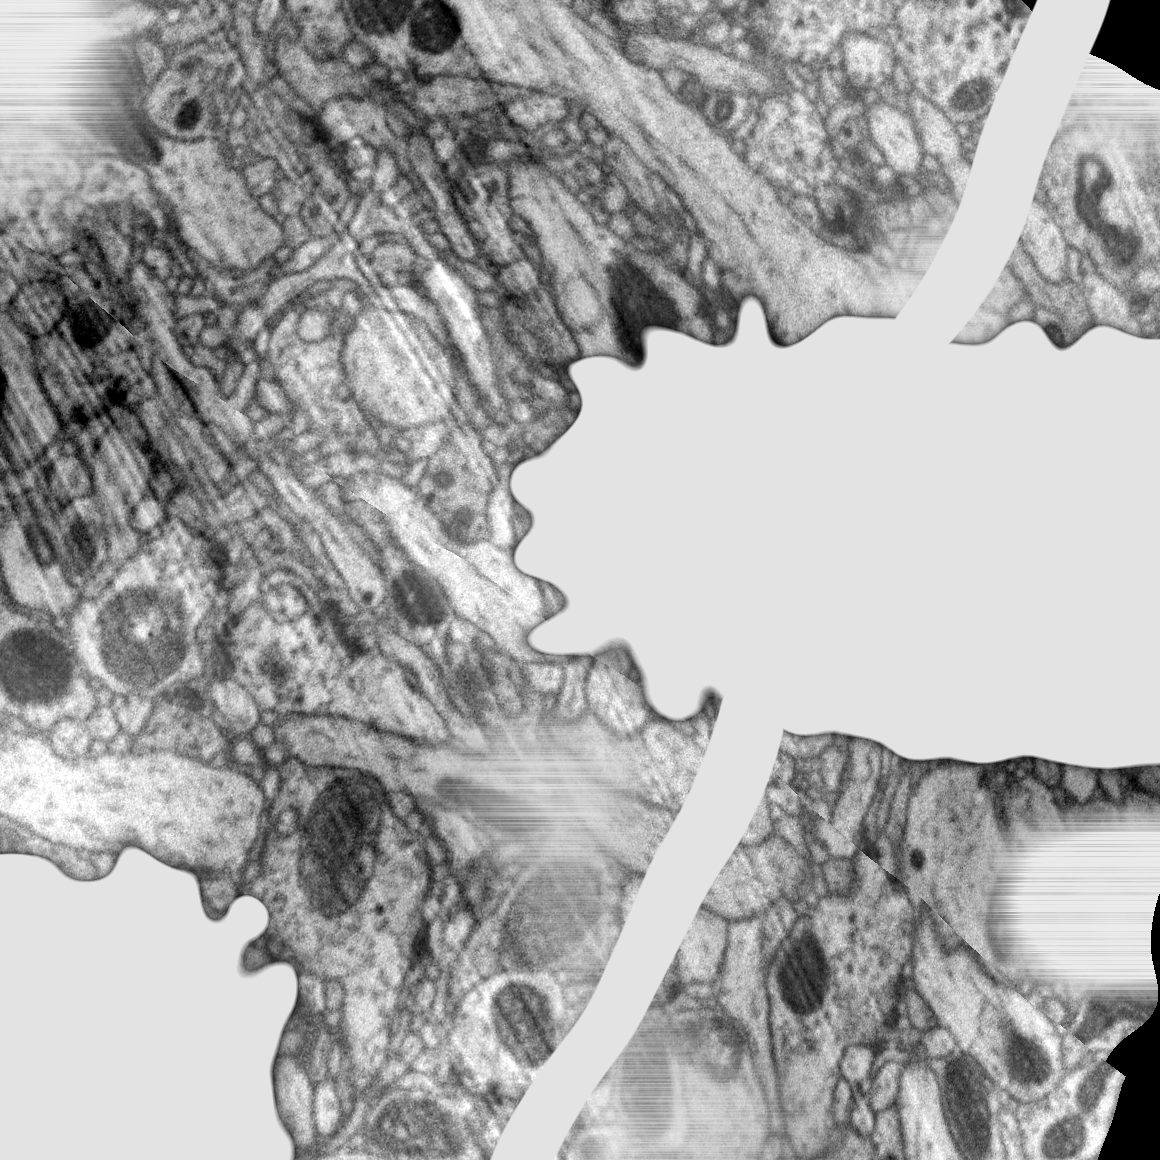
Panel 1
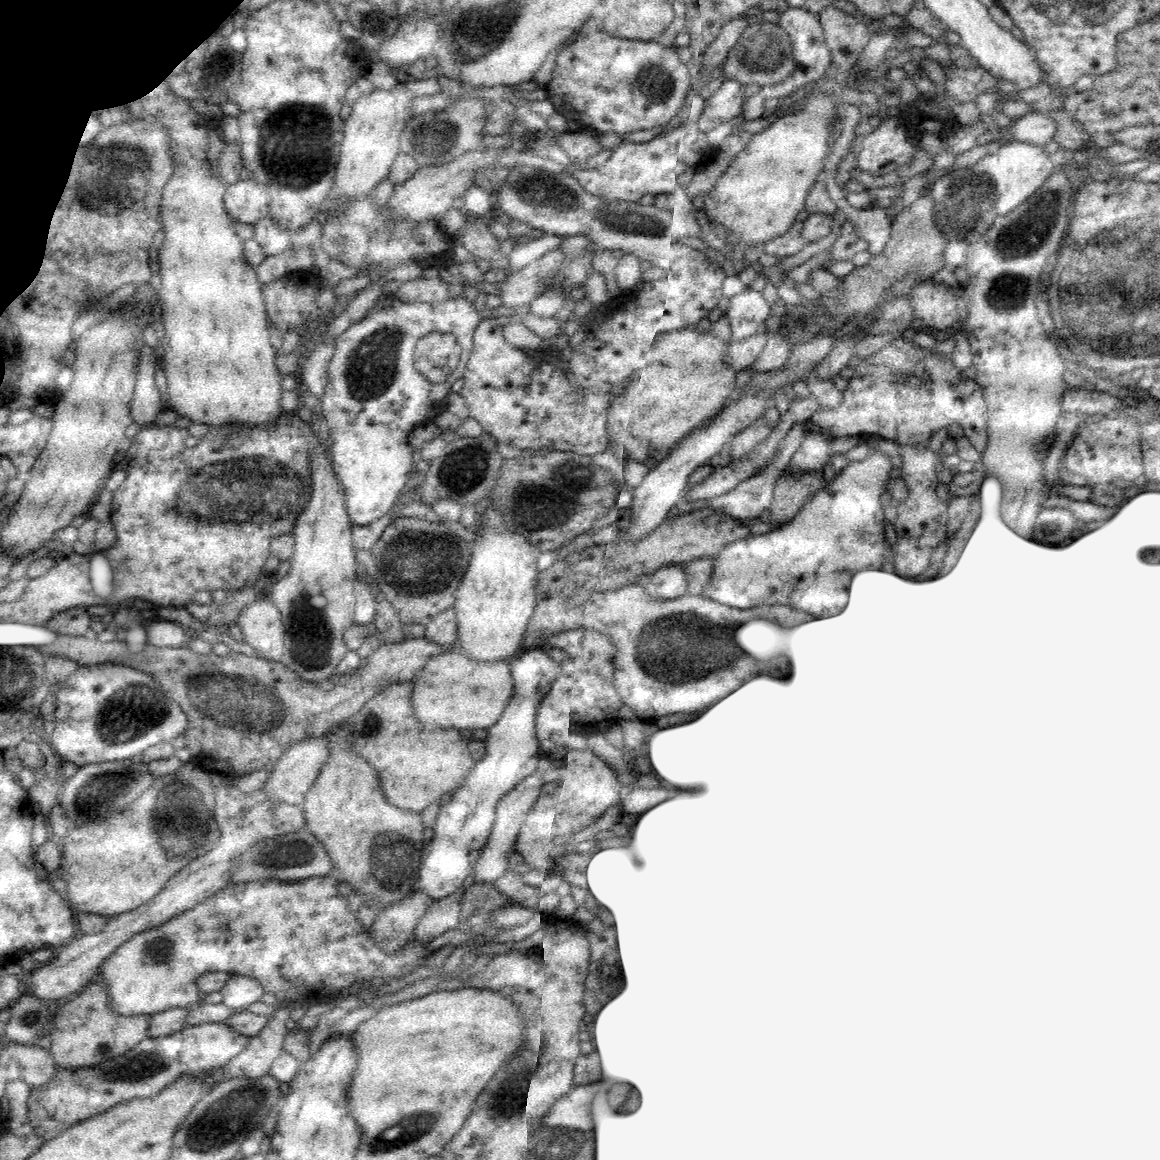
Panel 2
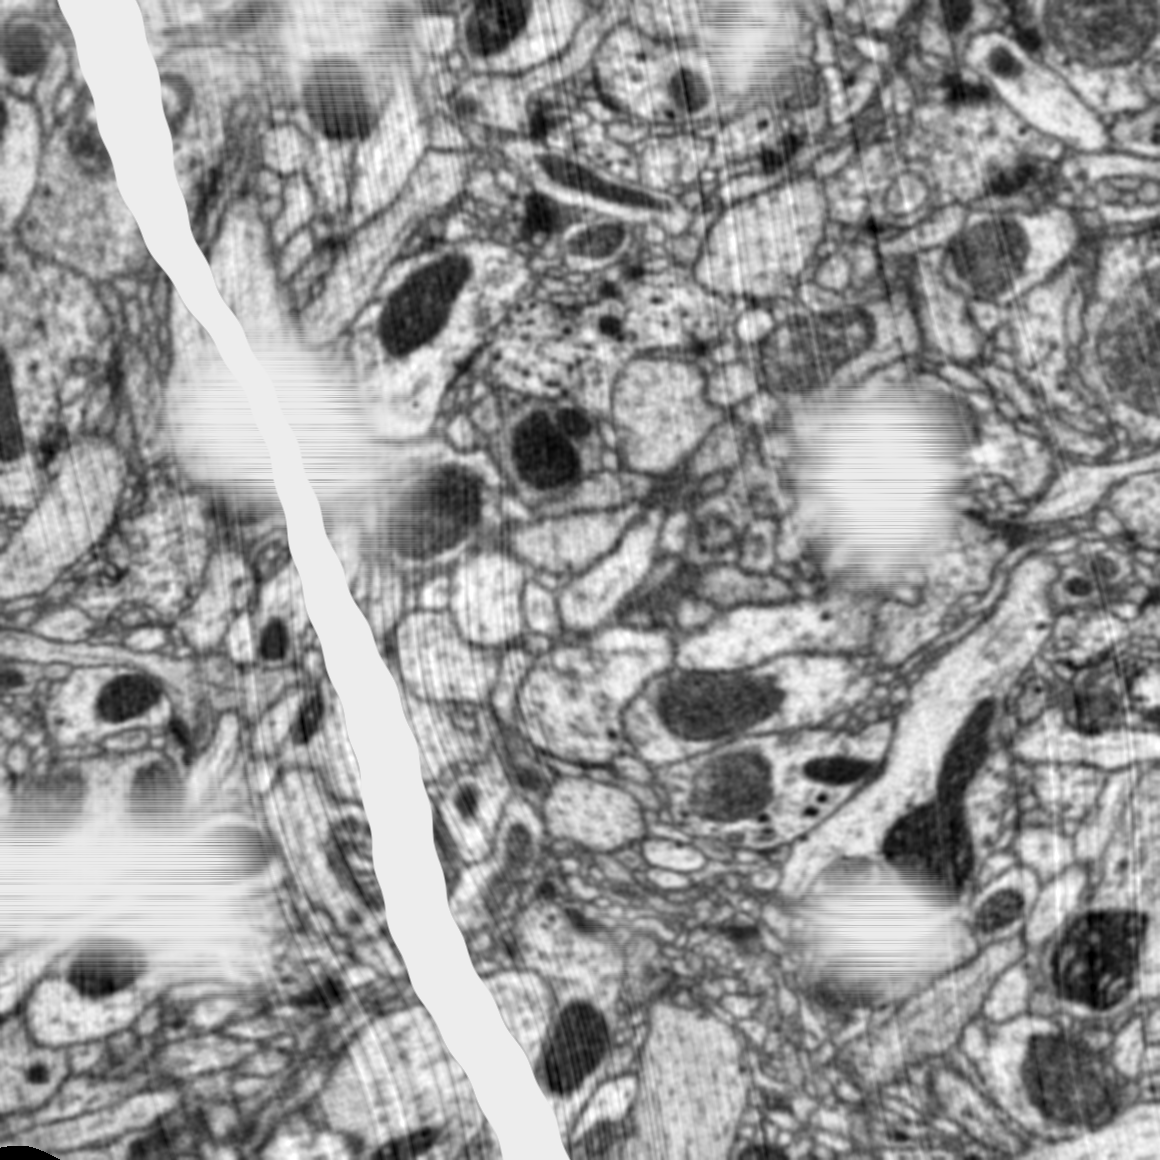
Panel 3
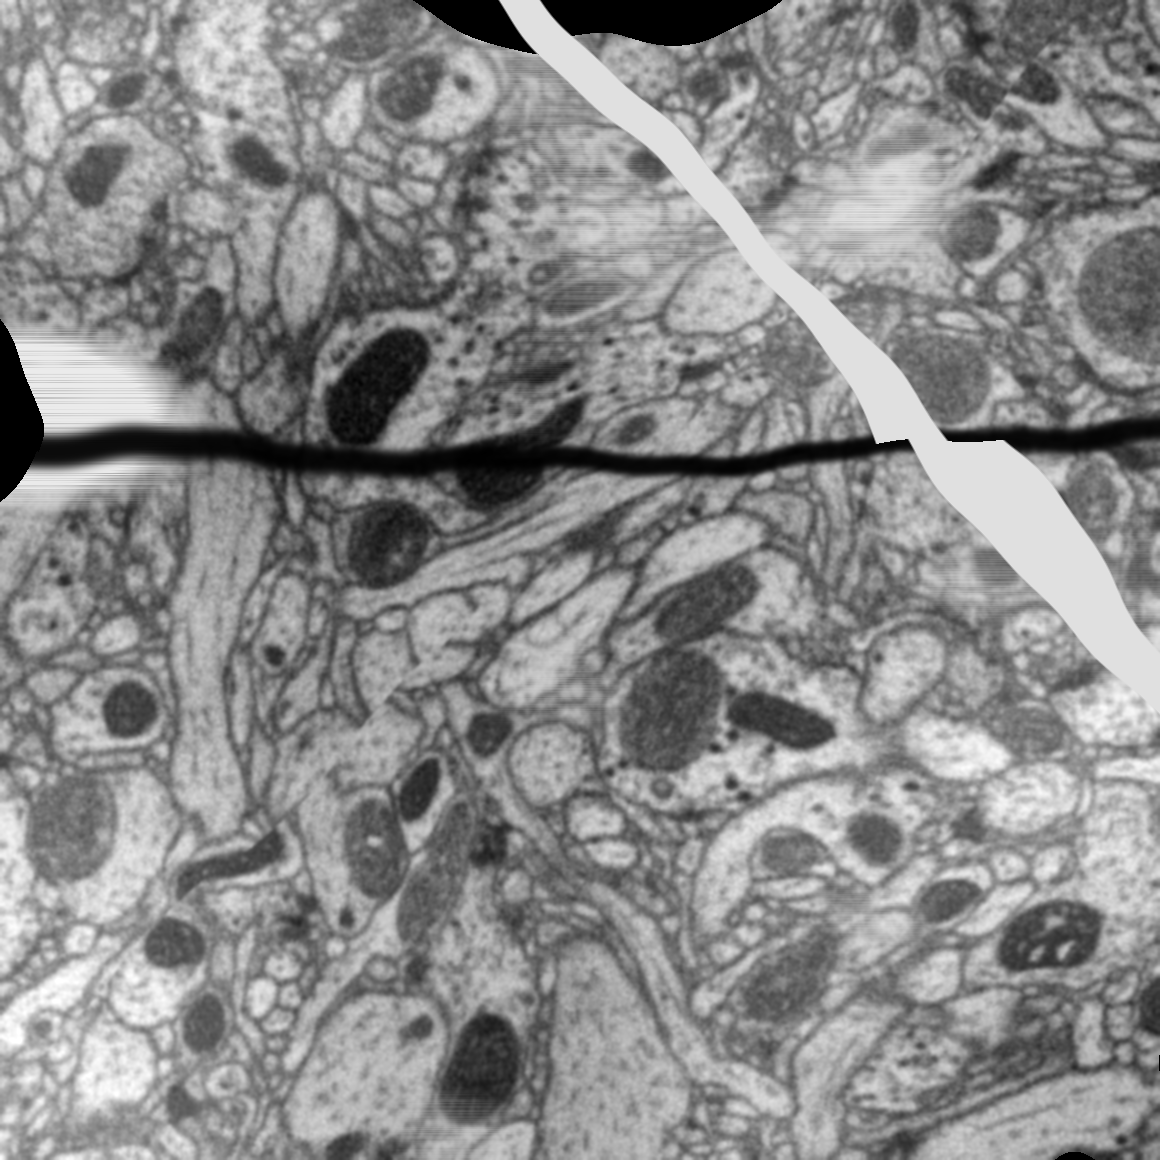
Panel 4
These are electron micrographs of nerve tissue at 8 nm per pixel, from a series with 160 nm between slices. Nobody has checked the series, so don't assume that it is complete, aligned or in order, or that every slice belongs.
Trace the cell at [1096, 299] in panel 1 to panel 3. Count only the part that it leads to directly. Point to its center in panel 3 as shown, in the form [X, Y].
[1011, 994]

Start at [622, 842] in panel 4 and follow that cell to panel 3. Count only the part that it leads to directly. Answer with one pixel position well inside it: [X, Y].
[667, 880]

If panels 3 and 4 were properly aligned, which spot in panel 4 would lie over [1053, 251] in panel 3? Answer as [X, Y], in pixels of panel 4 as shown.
[1029, 218]

